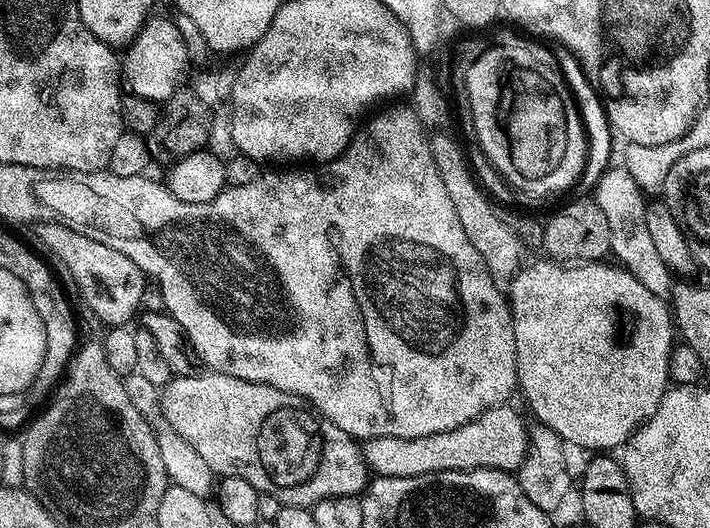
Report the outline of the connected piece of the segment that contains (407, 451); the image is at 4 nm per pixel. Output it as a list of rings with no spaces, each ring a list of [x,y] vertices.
[[[507,403],[499,404],[468,424],[442,434],[430,434],[426,438],[370,438],[362,444],[364,460],[376,476],[390,478],[414,478],[435,472],[469,472],[475,468],[497,468],[503,472],[515,473],[528,453],[530,428],[529,425],[524,425],[523,418],[514,409],[508,407],[512,406]]]

